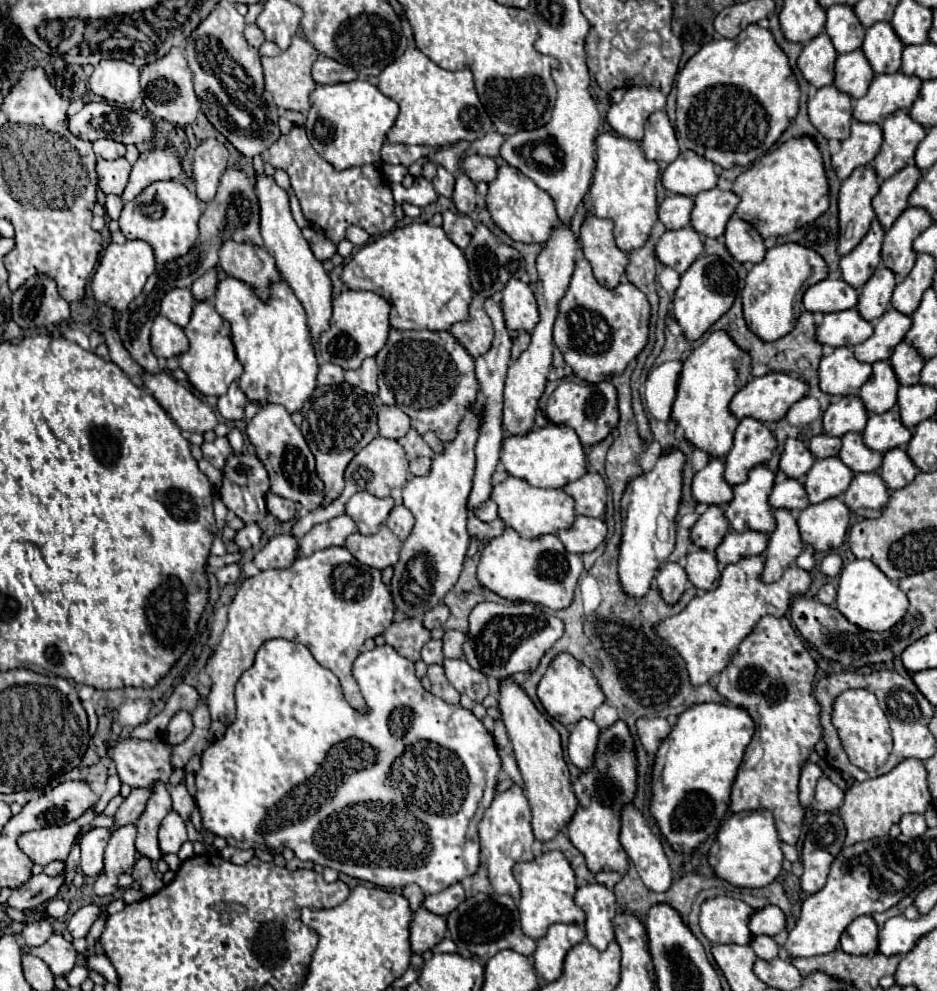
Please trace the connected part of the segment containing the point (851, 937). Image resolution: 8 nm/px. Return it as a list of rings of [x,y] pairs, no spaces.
[[[862,915],[846,927],[840,941],[846,953],[868,955],[878,949],[878,925],[870,915]]]

